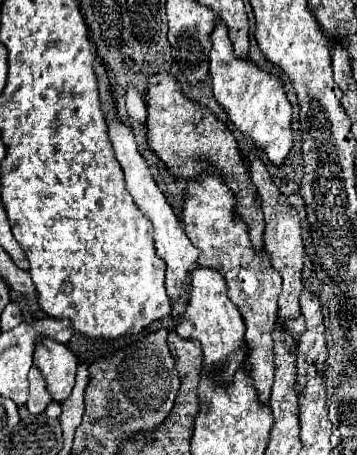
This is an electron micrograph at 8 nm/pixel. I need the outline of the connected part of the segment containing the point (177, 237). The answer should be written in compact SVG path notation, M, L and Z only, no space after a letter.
M102 98L102 110L106 114L106 122L108 122L108 136L110 136L110 142L114 146L114 152L116 152L116 158L124 170L124 176L126 176L126 188L128 192L132 194L136 206L142 210L144 216L150 218L150 222L154 224L154 242L156 242L156 254L164 258L166 262L166 292L170 296L170 300L178 300L186 290L188 290L188 284L190 284L190 272L192 268L196 266L196 260L200 256L200 250L188 240L188 236L184 234L184 228L182 224L178 222L174 210L170 208L170 204L166 202L164 194L160 192L160 188L156 186L150 170L148 170L148 164L146 160L140 156L138 152L138 144L134 140L134 134L130 130L130 126L122 124L116 116L116 110L114 110L114 104L112 102L106 102Z

